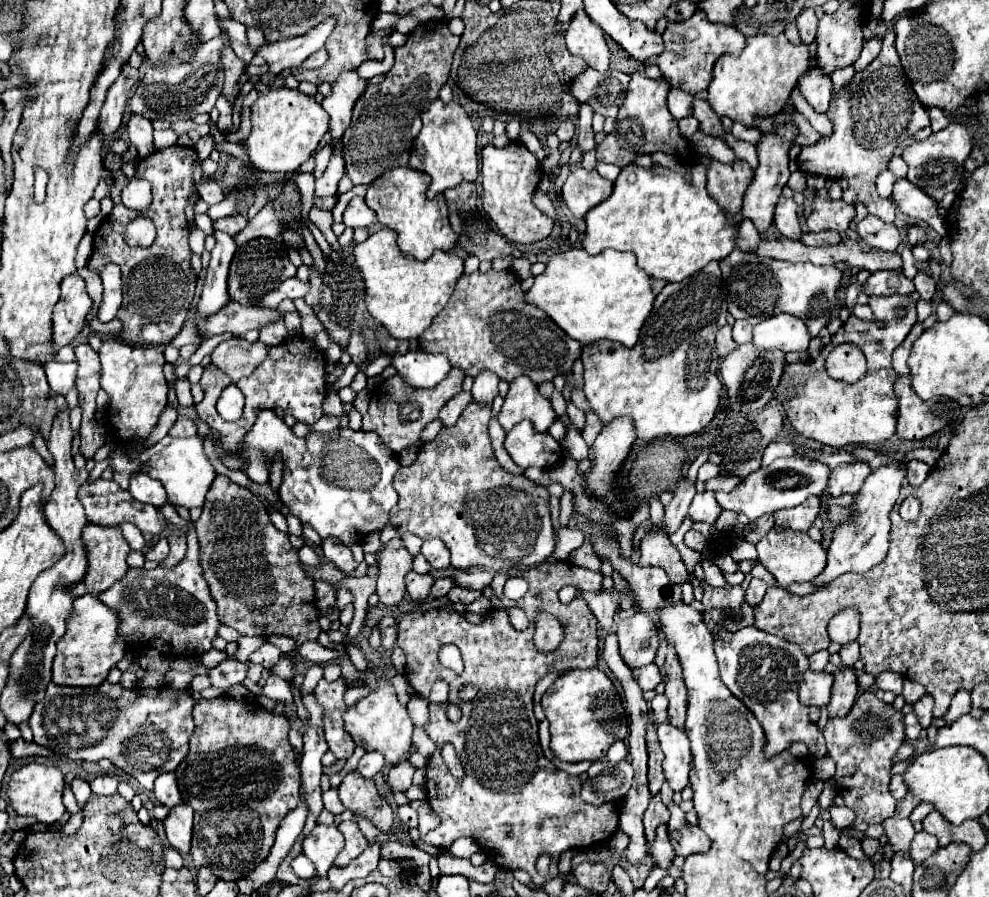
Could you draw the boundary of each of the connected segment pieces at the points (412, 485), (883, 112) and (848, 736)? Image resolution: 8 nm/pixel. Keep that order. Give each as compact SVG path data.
M471 401L463 409L457 423L443 427L433 441L423 443L417 459L411 465L401 467L393 479L393 487L399 493L399 503L391 509L391 525L395 525L399 533L413 533L421 539L439 537L451 551L451 567L461 571L483 567L491 573L499 573L515 567L533 567L535 563L549 559L557 543L551 525L547 489L523 475L507 473L497 463L487 433L489 419L491 405Z
M887 31L883 35L883 49L879 57L863 71L855 73L847 87L843 87L839 93L833 93L825 113L833 123L833 133L823 135L815 145L801 147L799 153L799 169L803 173L845 177L849 187L843 191L843 199L851 205L863 203L871 215L877 215L885 223L895 221L897 207L891 199L879 197L875 179L883 169L887 169L895 147L913 137L919 129L927 127L927 111L911 89L911 81L899 63L893 41L895 33Z
M865 689L845 717L827 719L823 737L827 741L827 755L837 763L835 781L841 789L845 805L851 807L857 815L853 827L865 831L869 825L889 819L897 805L889 791L889 781L893 757L899 745L905 741L903 713L893 705L877 699L873 691Z

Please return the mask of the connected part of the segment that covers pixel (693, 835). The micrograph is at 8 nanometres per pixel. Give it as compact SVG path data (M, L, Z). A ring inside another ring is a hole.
M669 803L669 811L671 811L671 819L667 823L667 833L669 833L669 841L675 849L677 855L693 855L693 853L703 853L709 849L709 839L707 835L699 829L699 825L691 825L685 821L685 813L681 811L681 807L677 803Z

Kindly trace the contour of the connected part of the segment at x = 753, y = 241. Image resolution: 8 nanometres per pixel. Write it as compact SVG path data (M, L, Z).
M743 219L743 223L739 225L739 235L737 235L735 247L745 251L745 253L751 253L751 251L757 249L759 241L761 241L761 235L757 233L755 225L749 219Z

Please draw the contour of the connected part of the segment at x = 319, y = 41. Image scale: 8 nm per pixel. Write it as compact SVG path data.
M327 19L307 31L305 35L293 37L293 39L279 39L275 43L265 43L257 49L257 55L260 55L269 65L269 75L277 75L283 69L291 69L293 65L303 63L309 55L319 51L329 33L333 31L335 19Z

